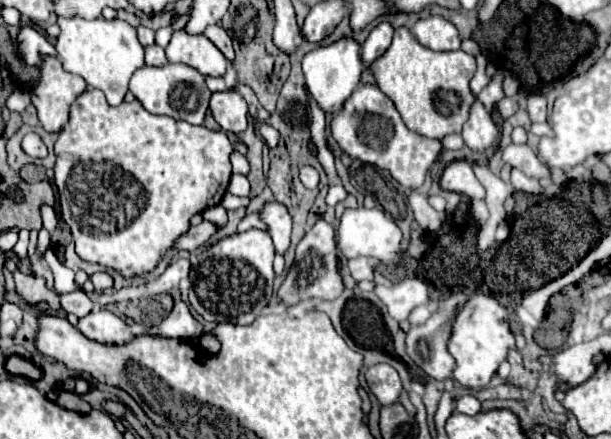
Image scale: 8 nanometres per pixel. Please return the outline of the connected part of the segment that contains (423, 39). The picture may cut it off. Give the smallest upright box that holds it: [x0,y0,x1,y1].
[411,16,461,50]

